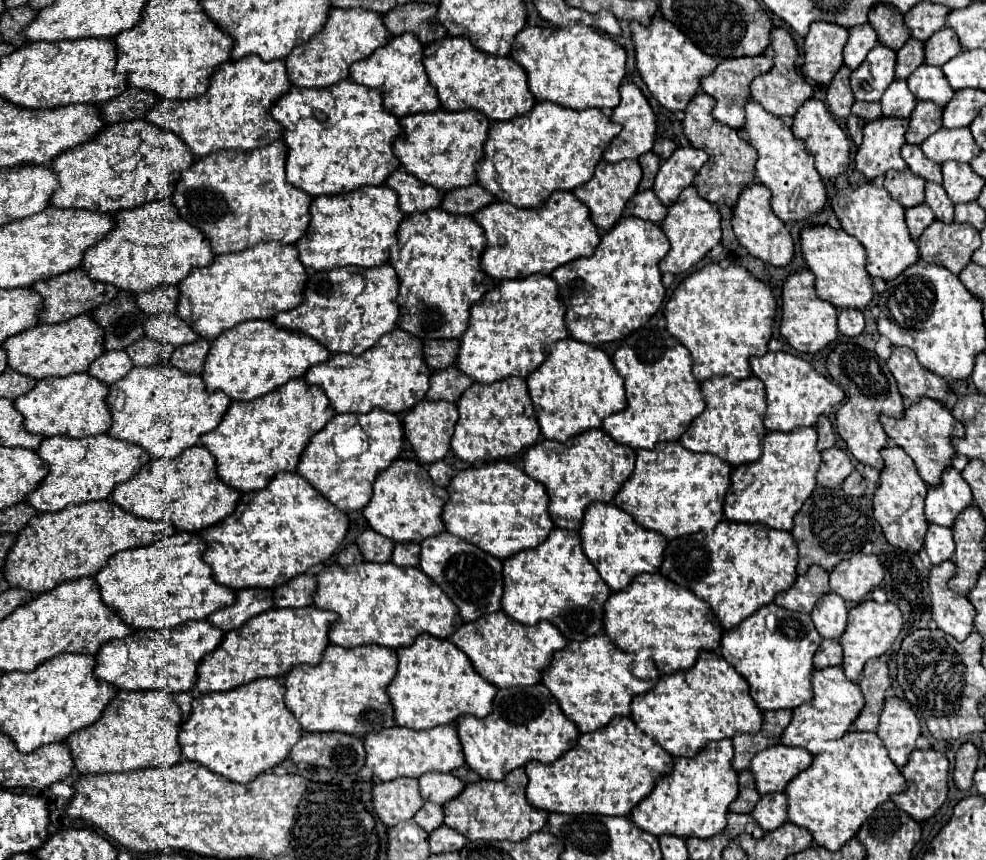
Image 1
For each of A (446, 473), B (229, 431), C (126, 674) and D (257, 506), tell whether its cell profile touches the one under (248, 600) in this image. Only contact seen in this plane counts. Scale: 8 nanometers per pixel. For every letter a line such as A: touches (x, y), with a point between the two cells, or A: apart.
A: apart
B: apart
C: touches (215, 625)
D: touches (254, 586)

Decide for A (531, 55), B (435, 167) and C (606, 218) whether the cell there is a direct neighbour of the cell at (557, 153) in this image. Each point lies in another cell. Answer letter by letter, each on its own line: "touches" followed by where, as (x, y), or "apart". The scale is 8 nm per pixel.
A: touches (572, 108)
B: touches (483, 152)
C: touches (590, 178)

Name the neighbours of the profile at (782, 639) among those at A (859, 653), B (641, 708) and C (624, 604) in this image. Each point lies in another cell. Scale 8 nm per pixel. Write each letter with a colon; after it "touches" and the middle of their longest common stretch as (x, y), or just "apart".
A: apart
B: touches (743, 678)
C: touches (720, 640)

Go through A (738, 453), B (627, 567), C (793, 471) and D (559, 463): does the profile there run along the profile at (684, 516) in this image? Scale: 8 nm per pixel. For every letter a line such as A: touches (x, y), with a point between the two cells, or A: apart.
A: touches (706, 452)
B: touches (637, 522)
C: touches (727, 493)
D: touches (629, 476)

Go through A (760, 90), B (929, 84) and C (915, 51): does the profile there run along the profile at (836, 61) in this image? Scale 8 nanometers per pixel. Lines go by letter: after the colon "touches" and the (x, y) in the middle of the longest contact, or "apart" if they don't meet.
A: touches (801, 71)
B: apart
C: apart

